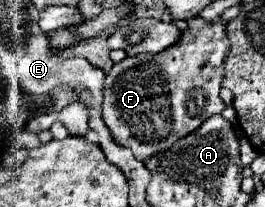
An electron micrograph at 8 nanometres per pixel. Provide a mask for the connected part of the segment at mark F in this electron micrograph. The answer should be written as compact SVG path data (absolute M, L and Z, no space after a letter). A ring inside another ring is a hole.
M196 16L188 20L188 30L182 32L182 40L176 42L172 48L166 48L156 56L132 56L132 58L128 56L122 62L114 64L104 78L104 90L102 90L104 92L102 116L114 140L130 148L138 160L144 160L158 152L168 150L176 140L200 128L210 116L220 114L224 102L220 100L218 92L224 76L226 54L228 54L228 38L224 32L224 22L218 20L210 24Z

